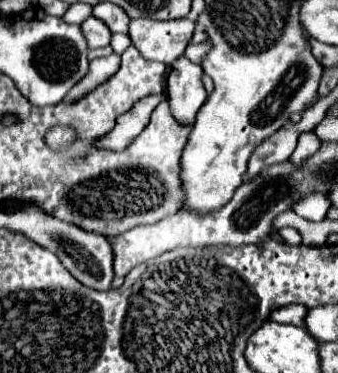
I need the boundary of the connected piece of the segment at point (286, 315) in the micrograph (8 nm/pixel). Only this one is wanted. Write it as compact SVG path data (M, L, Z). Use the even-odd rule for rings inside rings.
M287 305L287 307L279 307L271 313L271 321L275 323L291 323L291 325L299 325L303 327L307 315L307 307L303 305Z

